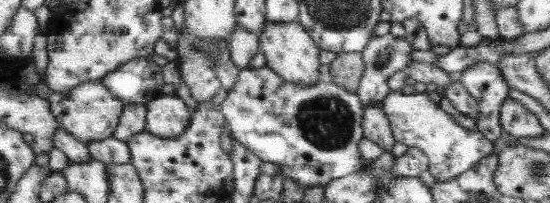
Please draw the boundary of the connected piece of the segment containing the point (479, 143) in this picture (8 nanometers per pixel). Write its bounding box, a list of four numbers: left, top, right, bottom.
[382,90,492,182]

